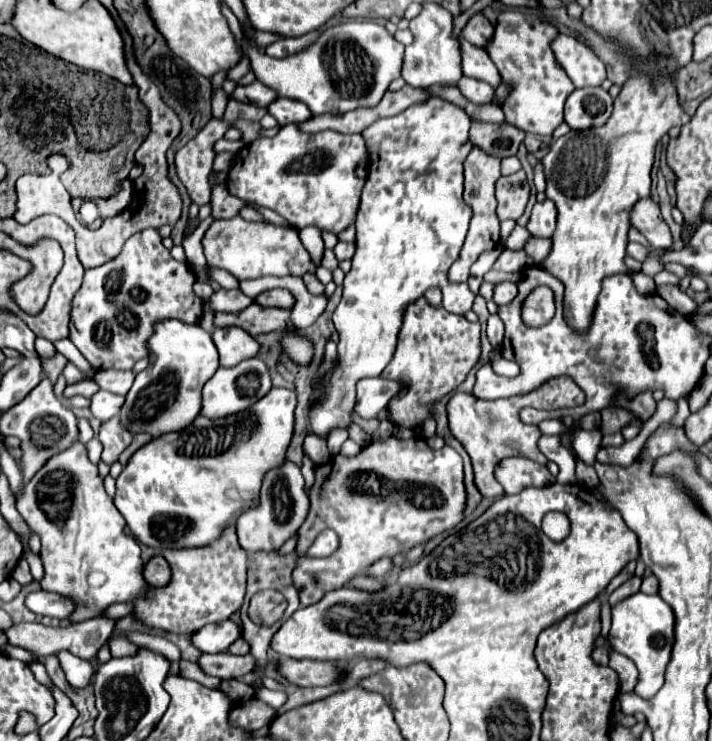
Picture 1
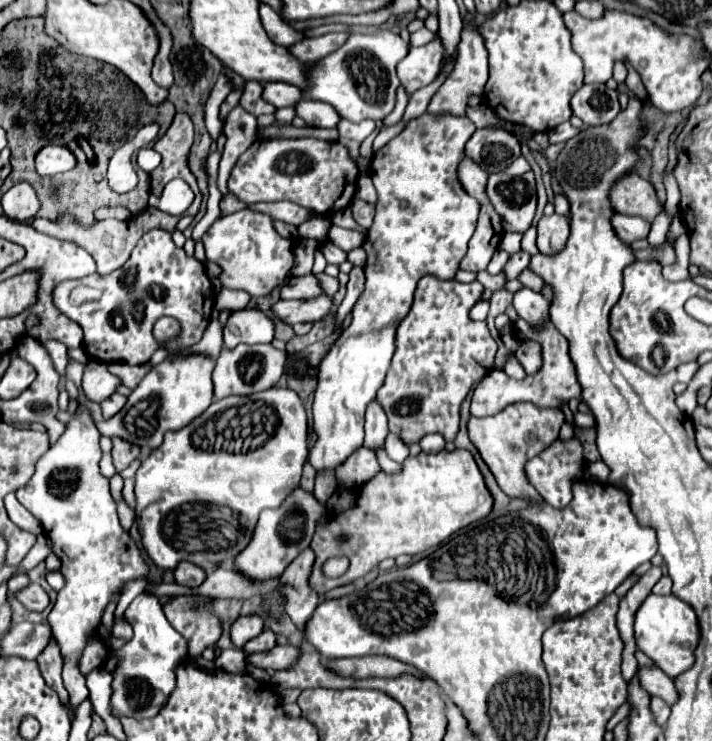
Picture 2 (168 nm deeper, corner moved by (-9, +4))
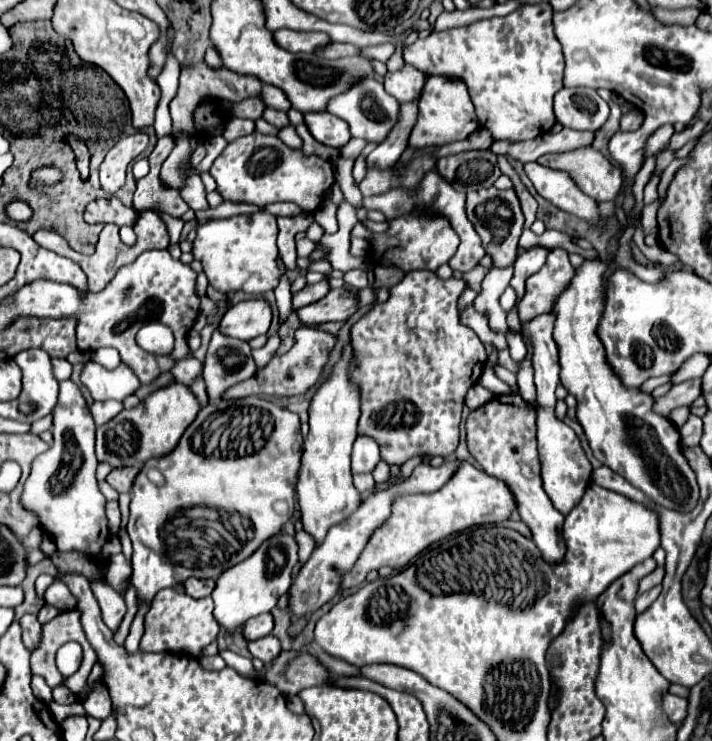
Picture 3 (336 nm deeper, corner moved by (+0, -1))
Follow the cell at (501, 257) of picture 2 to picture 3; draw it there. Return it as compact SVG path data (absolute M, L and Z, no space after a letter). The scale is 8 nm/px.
M411 271L407 273L391 291L389 301L375 305L367 315L363 315L353 327L351 327L351 339L353 339L353 349L357 353L357 369L353 371L353 379L361 385L361 419L359 419L359 433L369 435L377 441L381 447L381 459L385 459L389 465L401 465L407 459L423 453L423 451L455 451L455 445L459 443L459 421L461 421L461 409L463 409L463 397L469 387L473 387L483 371L483 365L487 361L487 351L483 343L477 339L477 333L465 325L459 325L459 311L457 311L457 301L463 295L463 291L469 285L463 279L451 277L447 281L439 279L433 271Z

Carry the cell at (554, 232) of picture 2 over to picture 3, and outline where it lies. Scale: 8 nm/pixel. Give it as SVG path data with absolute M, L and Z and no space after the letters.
M531 247L527 251L523 251L517 261L515 261L515 275L511 279L511 287L517 291L517 299L521 299L521 295L525 293L525 279L533 273L537 273L543 265L545 259L549 255L547 247Z

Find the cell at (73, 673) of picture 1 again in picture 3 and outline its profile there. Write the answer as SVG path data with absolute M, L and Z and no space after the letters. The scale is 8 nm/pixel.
M105 687L93 689L87 695L87 699L83 701L83 707L85 707L85 713L89 717L95 717L99 721L105 721L111 715L111 699L109 699L107 689Z

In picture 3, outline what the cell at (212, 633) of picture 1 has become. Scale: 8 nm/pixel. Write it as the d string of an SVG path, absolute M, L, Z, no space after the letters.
M263 613L263 615L253 617L245 623L243 637L247 641L255 641L255 639L261 639L261 637L269 635L271 629L273 629L273 617L271 617L271 613Z

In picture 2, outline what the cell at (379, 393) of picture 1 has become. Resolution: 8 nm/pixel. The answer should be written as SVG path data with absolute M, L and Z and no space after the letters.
M376 400L368 406L366 410L366 438L364 438L364 446L372 452L382 450L384 448L384 440L388 436L388 422L386 422L386 414L384 410L376 404Z

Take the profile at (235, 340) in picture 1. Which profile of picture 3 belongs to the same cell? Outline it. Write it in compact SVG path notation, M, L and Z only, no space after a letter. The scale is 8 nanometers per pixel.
M249 299L237 305L231 305L223 315L219 331L227 337L251 341L259 335L265 335L271 325L271 307L265 299Z

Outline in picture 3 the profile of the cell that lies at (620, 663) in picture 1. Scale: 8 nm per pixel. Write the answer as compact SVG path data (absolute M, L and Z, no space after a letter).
M665 693L663 695L663 711L665 711L665 715L669 715L671 723L679 725L685 717L685 699L671 695L671 693Z

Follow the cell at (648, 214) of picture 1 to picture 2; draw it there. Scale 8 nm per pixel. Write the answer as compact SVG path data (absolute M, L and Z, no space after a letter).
M634 170L622 178L618 178L608 194L614 210L620 214L634 214L642 218L654 220L654 216L660 212L662 204L658 202L654 188L648 180L640 178Z

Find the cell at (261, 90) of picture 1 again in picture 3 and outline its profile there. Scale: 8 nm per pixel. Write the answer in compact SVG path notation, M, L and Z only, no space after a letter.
M263 85L263 91L261 91L261 99L267 107L273 107L277 111L287 111L291 109L291 103L287 103L287 97L281 89L273 87L273 85Z

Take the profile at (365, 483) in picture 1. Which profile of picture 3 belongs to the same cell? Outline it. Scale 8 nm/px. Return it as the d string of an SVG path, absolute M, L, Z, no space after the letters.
M461 461L461 467L457 467L457 475L453 475L453 479L449 479L449 483L445 483L445 487L441 487L439 491L421 495L397 495L397 499L393 499L393 515L389 515L387 523L373 531L369 543L365 545L365 551L361 551L361 559L357 559L353 571L349 571L345 579L341 579L341 589L363 585L365 575L371 569L379 569L383 565L405 569L409 561L429 545L473 525L501 523L509 519L513 509L513 495L503 481L477 471L469 461Z

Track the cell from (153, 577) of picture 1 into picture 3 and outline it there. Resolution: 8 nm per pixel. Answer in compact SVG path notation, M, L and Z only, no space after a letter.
M197 577L187 579L187 581L183 583L185 593L187 593L189 597L195 597L195 599L201 599L201 597L211 595L213 587L215 587L215 581L211 581L211 579L197 579Z

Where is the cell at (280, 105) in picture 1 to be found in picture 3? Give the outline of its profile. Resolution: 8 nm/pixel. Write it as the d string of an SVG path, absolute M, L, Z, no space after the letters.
M327 111L305 113L305 123L317 141L331 145L335 149L341 149L351 139L349 125Z

